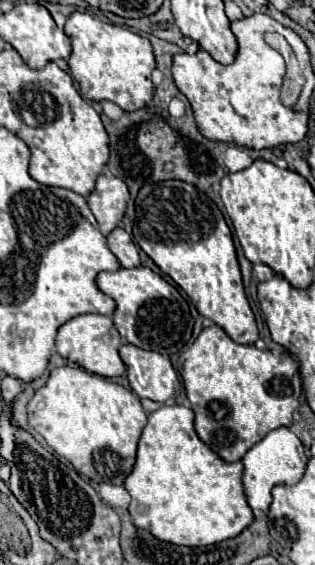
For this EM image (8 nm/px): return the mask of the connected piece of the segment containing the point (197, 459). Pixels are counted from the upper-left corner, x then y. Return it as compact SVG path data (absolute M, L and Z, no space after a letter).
M163 405L149 415L149 423L139 439L137 463L133 473L125 479L125 489L133 499L129 513L137 527L149 529L155 537L167 543L203 547L237 537L247 525L253 523L253 511L243 493L243 463L227 463L215 451L211 451L195 433L193 417L193 411L183 405Z

